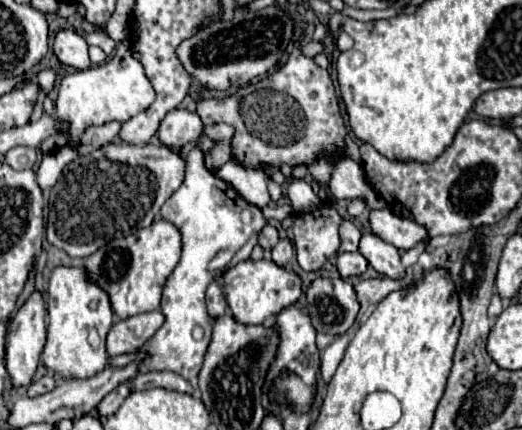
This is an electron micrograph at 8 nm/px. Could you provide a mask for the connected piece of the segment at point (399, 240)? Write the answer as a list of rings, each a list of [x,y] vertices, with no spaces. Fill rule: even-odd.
[[[389,208],[369,210],[367,226],[371,234],[379,236],[381,240],[393,244],[399,250],[407,250],[427,242],[427,234],[425,230],[421,230],[421,226],[417,226],[417,222],[395,216]]]

